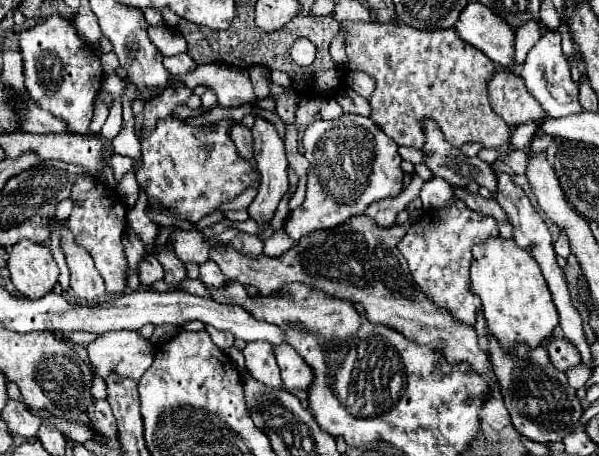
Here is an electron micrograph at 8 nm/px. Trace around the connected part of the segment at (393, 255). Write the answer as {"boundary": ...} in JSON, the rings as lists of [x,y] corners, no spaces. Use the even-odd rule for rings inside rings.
{"boundary":[[[361,215],[331,231],[315,231],[301,237],[299,243],[295,243],[277,259],[265,255],[261,255],[259,259],[249,259],[231,247],[227,249],[227,253],[211,253],[211,259],[221,267],[227,279],[253,285],[263,297],[279,295],[287,283],[297,281],[311,285],[331,297],[361,303],[371,323],[391,327],[415,343],[435,339],[443,341],[441,353],[447,363],[469,363],[471,373],[481,375],[489,383],[489,391],[483,395],[483,401],[489,401],[493,397],[495,377],[491,369],[491,357],[479,345],[475,329],[461,321],[455,321],[445,309],[435,309],[435,305],[431,305],[419,285],[415,285],[407,269],[407,261],[397,251],[397,243],[409,227],[411,221],[395,225],[391,229],[381,229],[373,219]]]}

